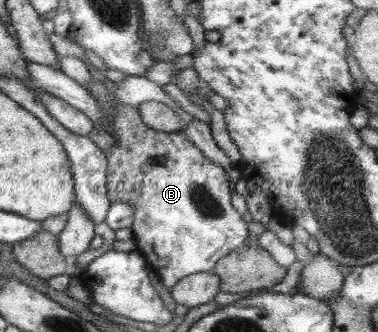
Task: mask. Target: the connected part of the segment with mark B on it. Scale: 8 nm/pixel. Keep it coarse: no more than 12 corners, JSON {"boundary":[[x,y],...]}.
{"boundary":[[80,84],[114,137],[108,201],[168,290],[248,240],[224,169]]}

